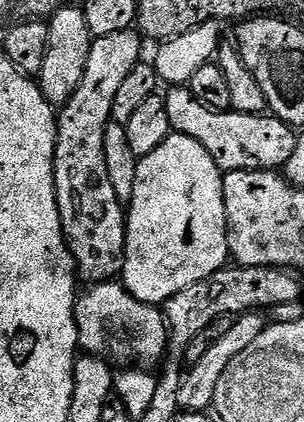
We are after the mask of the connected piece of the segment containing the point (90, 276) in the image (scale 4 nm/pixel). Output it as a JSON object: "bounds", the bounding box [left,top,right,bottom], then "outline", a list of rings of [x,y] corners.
{"bounds":[55,28,145,285],"outline":[[[126,28],[117,34],[92,39],[85,78],[73,98],[57,112],[55,139],[55,193],[63,223],[63,233],[75,259],[80,277],[92,285],[111,282],[123,271],[127,245],[125,206],[109,182],[105,167],[105,130],[111,123],[113,98],[133,66],[141,62],[145,40],[138,31]]]}

